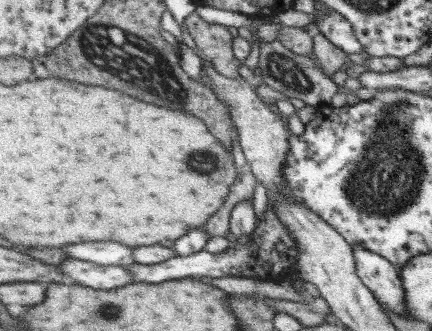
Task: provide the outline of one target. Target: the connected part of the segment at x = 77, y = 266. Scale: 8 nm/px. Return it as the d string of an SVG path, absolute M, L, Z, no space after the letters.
M66 259L59 267L69 277L65 283L81 283L93 289L115 289L135 283L135 276L127 266L106 266L80 259Z

